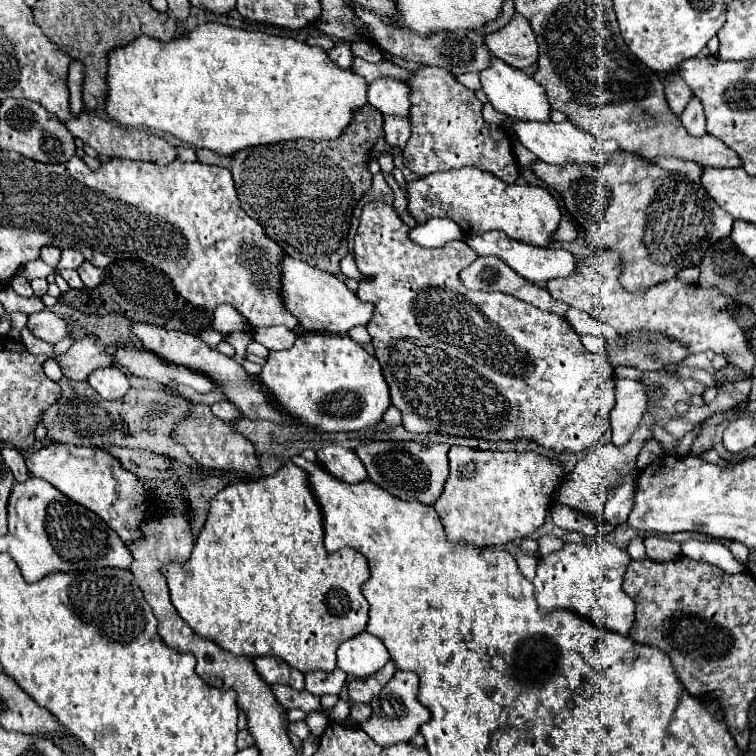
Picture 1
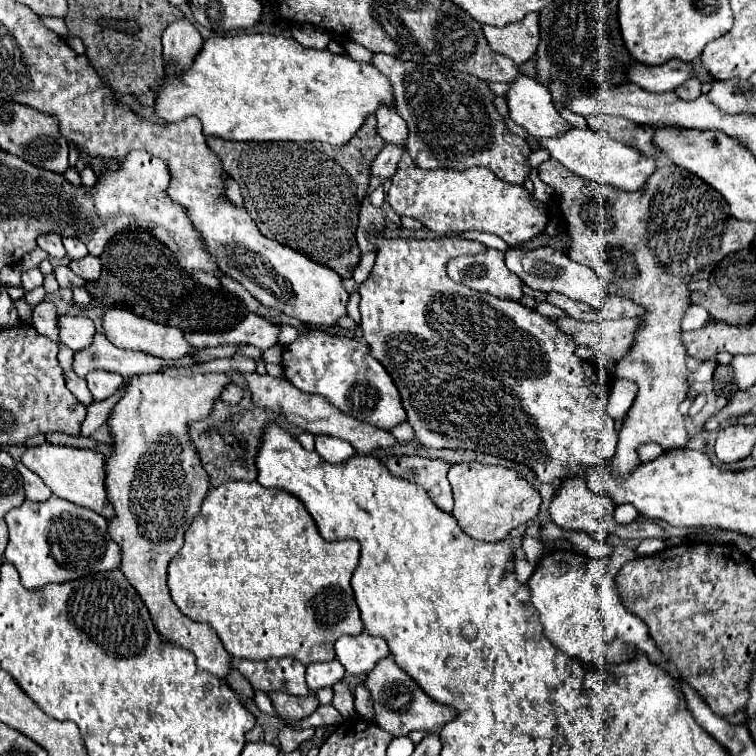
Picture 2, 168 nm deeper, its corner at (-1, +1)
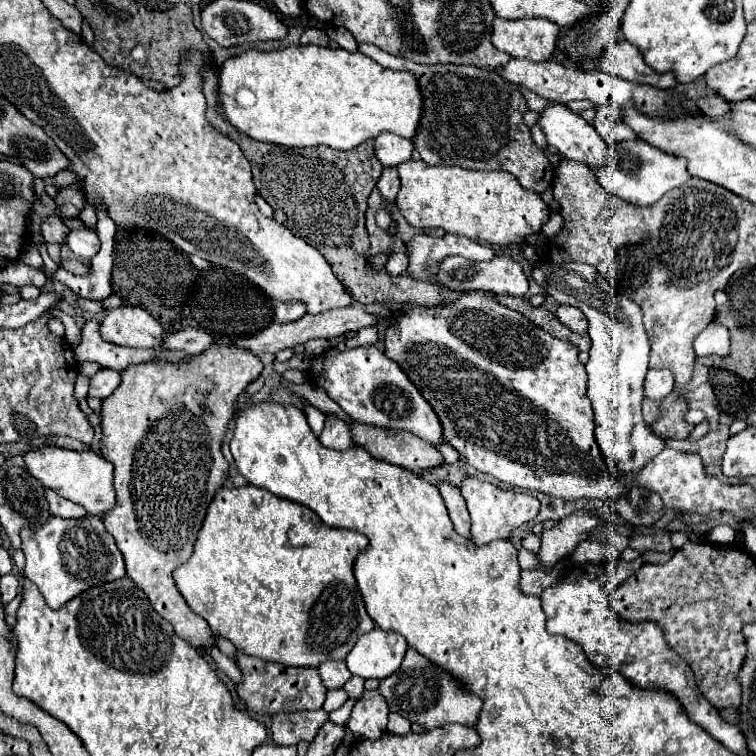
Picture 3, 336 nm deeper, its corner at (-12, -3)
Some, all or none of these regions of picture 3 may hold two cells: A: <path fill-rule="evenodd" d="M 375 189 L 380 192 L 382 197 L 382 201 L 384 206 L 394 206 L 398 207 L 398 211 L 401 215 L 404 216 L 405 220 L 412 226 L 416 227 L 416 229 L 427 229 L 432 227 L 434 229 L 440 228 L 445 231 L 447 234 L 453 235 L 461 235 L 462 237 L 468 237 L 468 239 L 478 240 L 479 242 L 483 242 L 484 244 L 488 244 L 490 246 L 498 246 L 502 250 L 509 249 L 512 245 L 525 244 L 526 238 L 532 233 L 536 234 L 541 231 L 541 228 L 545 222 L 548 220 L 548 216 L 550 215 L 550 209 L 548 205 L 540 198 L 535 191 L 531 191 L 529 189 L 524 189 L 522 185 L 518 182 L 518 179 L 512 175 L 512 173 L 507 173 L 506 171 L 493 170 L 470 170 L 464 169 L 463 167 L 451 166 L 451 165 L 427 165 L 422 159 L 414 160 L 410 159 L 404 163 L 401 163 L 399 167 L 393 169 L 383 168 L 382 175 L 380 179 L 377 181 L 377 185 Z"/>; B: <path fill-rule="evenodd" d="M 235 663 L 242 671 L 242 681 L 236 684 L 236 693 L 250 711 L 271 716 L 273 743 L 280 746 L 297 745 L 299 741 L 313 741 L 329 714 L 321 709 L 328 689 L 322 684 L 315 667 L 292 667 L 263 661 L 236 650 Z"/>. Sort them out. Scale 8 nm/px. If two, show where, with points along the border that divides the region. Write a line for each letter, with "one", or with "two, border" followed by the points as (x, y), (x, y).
A: two, border (397, 168), (399, 188), (395, 202)
B: two, border (320, 709), (281, 711), (271, 716)

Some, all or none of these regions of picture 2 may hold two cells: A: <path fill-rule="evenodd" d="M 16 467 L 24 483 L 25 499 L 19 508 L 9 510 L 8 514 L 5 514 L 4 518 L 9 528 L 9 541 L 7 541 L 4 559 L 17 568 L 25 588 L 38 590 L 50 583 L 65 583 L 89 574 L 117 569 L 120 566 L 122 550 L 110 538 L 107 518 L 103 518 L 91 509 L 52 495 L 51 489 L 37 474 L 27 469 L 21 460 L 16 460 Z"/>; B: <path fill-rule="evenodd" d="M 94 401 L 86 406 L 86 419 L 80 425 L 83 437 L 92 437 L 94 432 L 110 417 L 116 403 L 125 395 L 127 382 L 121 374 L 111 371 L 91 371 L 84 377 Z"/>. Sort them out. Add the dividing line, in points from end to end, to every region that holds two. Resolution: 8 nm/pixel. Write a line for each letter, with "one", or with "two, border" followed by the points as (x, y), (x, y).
A: two, border (52, 496), (43, 501), (31, 501), (25, 498)
B: two, border (124, 385), (121, 385), (107, 398), (94, 400)

